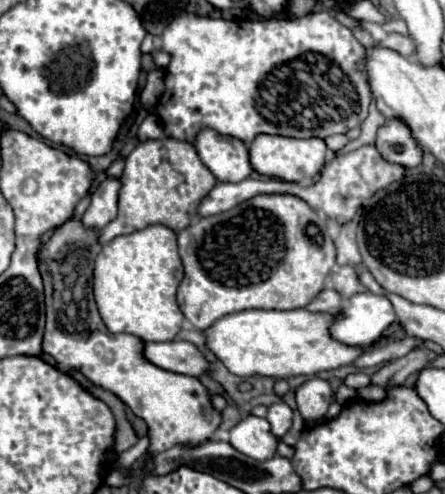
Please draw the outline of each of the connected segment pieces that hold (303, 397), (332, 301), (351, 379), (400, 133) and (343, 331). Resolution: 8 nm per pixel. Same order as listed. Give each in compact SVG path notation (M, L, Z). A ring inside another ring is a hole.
M312 378L296 390L296 404L304 424L316 424L320 418L324 418L330 402L332 402L332 388L326 380Z
M322 290L308 306L310 312L336 312L340 308L340 294L334 290Z
M362 372L348 374L348 376L346 376L346 380L344 380L344 384L346 384L348 388L360 390L360 388L364 388L364 386L368 386L368 384L370 384L370 376L366 376L366 374L362 374Z
M390 120L378 130L376 148L380 150L384 160L400 164L404 168L416 168L422 162L422 150L400 120Z
M370 292L354 294L348 306L338 310L342 318L328 328L330 336L342 344L372 348L380 344L382 332L394 322L394 308L388 298Z

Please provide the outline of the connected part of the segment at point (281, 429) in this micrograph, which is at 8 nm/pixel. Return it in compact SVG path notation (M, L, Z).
M280 402L280 404L272 404L268 408L268 416L266 420L270 422L270 432L276 436L276 438L282 438L290 426L292 426L292 410L288 404Z

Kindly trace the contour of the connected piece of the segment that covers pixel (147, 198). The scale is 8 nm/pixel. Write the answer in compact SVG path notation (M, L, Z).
M174 138L140 142L128 156L120 176L118 194L118 218L100 230L100 244L110 242L120 234L132 234L150 224L164 224L174 232L184 230L190 224L190 216L196 214L198 202L212 190L216 178L200 162L190 142Z

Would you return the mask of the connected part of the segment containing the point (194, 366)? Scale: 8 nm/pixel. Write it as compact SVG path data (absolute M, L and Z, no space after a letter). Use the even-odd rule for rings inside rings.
M182 340L144 342L142 354L154 366L186 376L200 376L208 368L206 358L196 350L196 346Z

